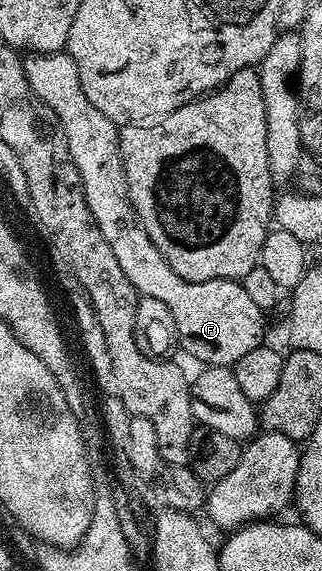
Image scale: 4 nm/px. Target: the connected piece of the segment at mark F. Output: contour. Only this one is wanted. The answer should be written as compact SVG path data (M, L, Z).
M68 52L35 53L26 56L23 64L31 91L35 91L35 95L39 95L39 99L43 99L43 103L47 103L47 107L51 107L51 111L55 111L55 115L63 127L69 148L69 157L79 171L87 207L94 219L97 220L99 231L107 239L116 262L119 263L124 275L127 275L127 279L131 281L141 297L159 299L159 303L167 303L171 315L175 318L175 331L180 348L182 350L185 348L195 360L202 361L200 364L205 367L211 365L232 367L239 359L243 359L243 355L247 355L247 351L255 351L259 348L266 340L264 317L266 314L247 295L242 282L228 281L227 279L188 281L175 275L175 271L171 271L167 259L163 259L163 255L159 255L159 247L155 247L155 243L151 243L147 231L143 231L127 191L127 179L121 158L119 126L111 119L107 119L107 115L103 115L103 111L99 111L99 107L95 107L95 103L91 103L91 99L87 99L87 95L83 95L83 83L79 83L79 71L73 60L70 59Z

